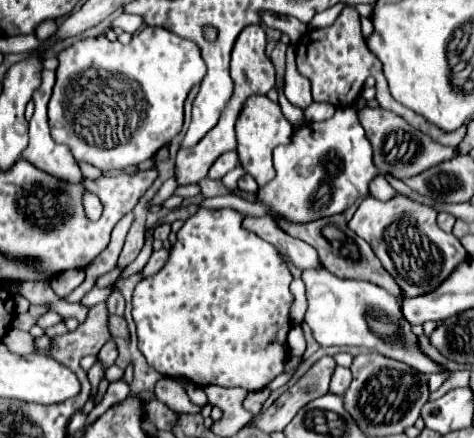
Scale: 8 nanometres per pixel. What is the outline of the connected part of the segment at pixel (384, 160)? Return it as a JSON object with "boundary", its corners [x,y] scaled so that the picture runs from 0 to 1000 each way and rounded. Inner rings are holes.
{"boundary":[[[772,244],[772,249],[759,249],[755,263],[759,263],[759,281],[772,299],[772,313],[785,326],[789,372],[802,395],[823,395],[835,409],[873,404],[916,377],[958,358],[958,336],[937,336],[937,331],[911,322],[903,308],[878,299],[869,285],[861,285],[844,263],[835,263],[827,253],[810,253],[802,244],[793,244],[793,249]]]}

